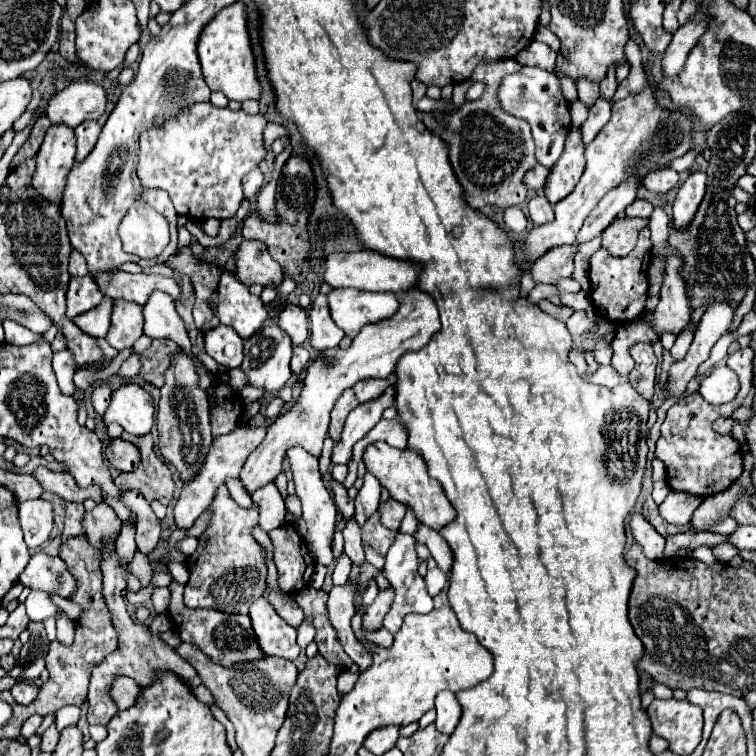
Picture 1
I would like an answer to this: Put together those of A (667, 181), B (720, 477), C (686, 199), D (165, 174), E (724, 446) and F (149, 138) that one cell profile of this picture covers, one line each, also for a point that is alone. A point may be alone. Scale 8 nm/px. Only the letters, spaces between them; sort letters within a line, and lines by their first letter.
A
B E
C
D F

